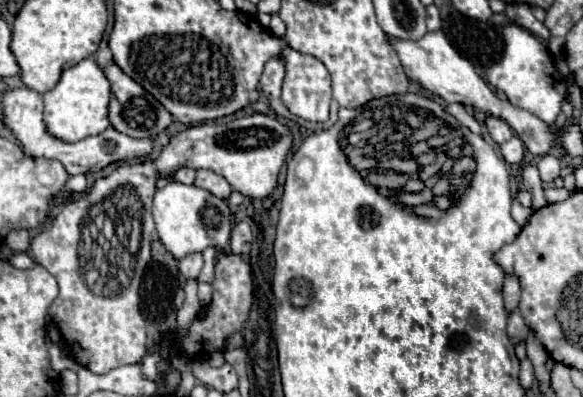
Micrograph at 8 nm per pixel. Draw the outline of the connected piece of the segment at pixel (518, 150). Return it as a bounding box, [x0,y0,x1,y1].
[500,135,524,165]

